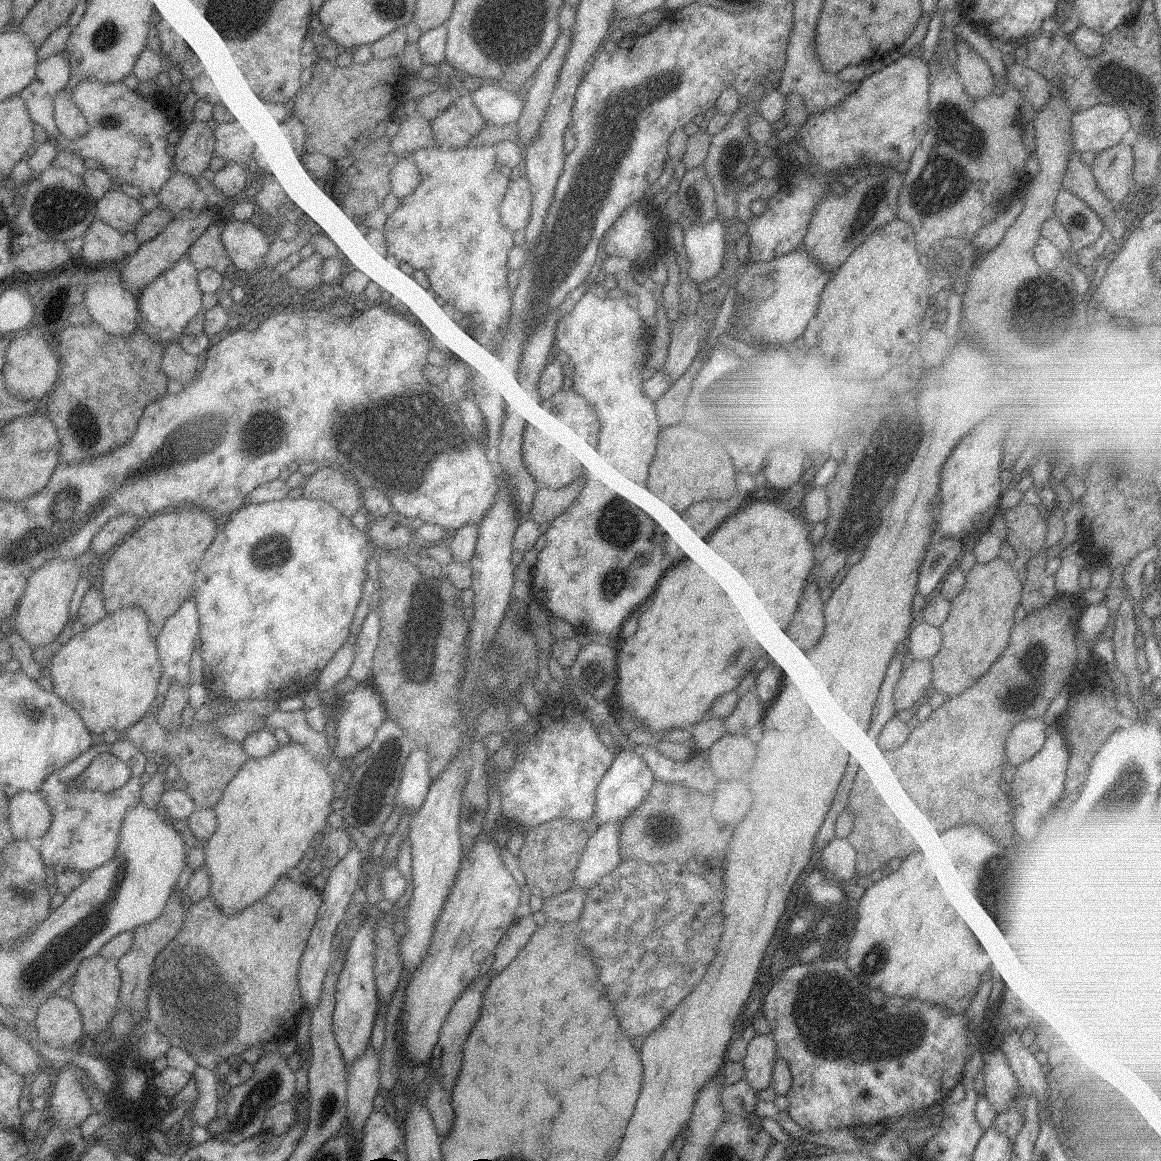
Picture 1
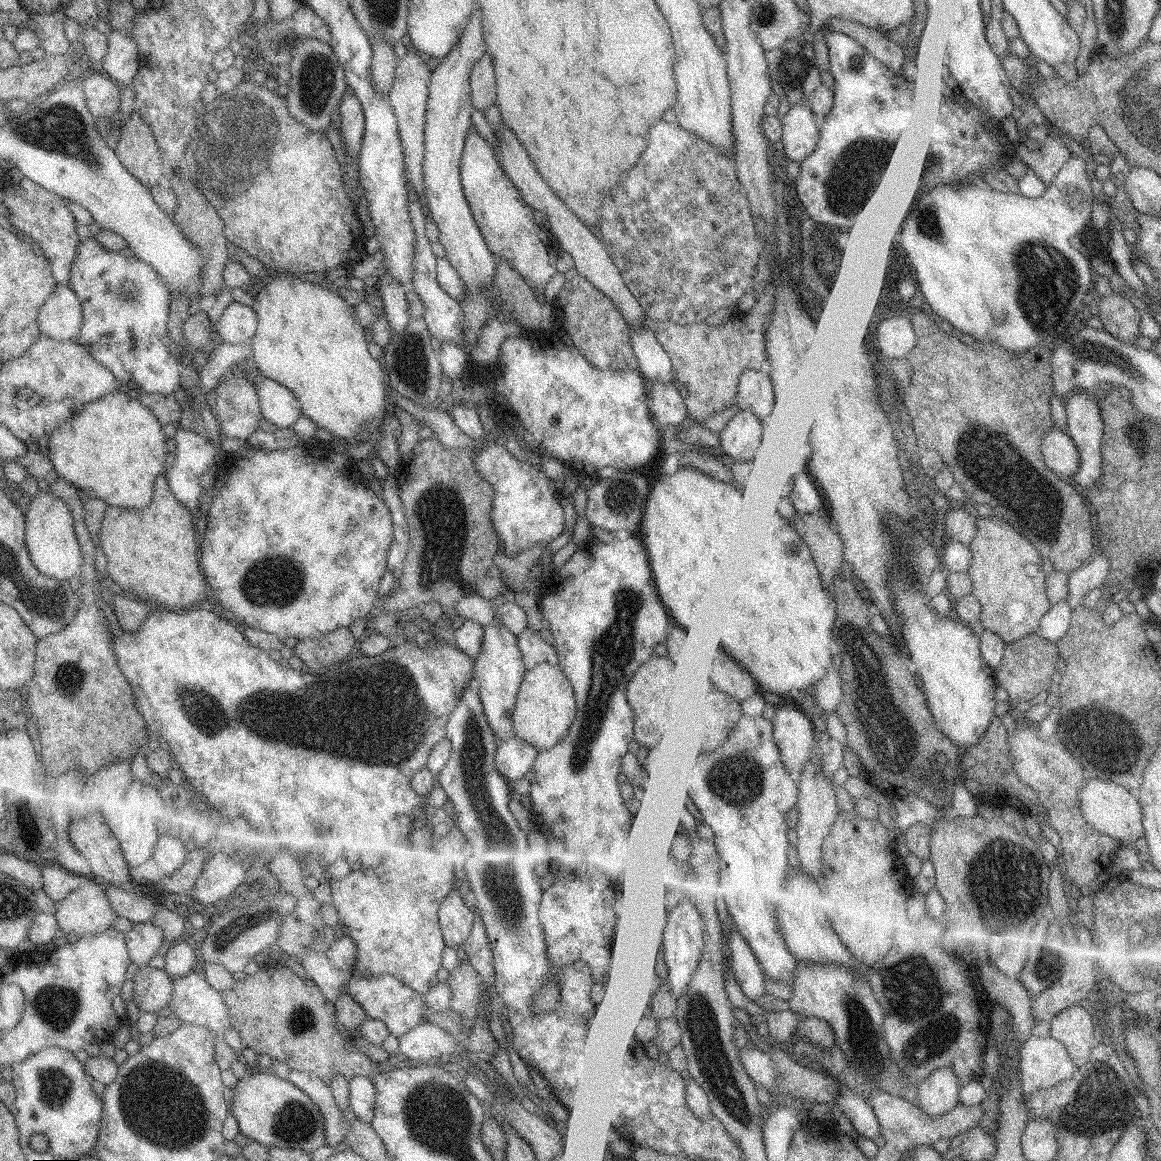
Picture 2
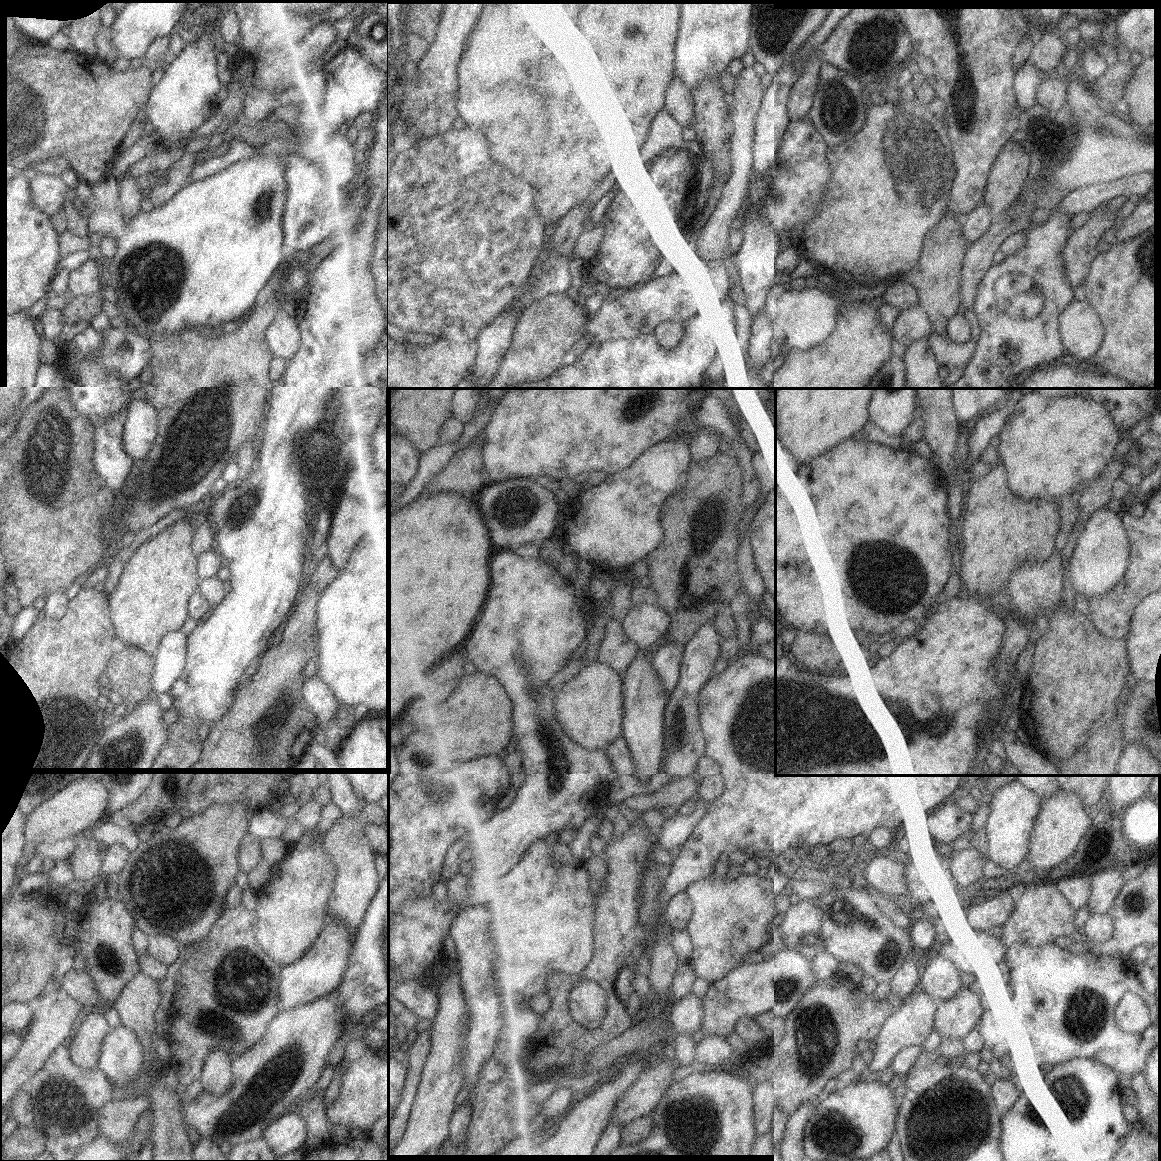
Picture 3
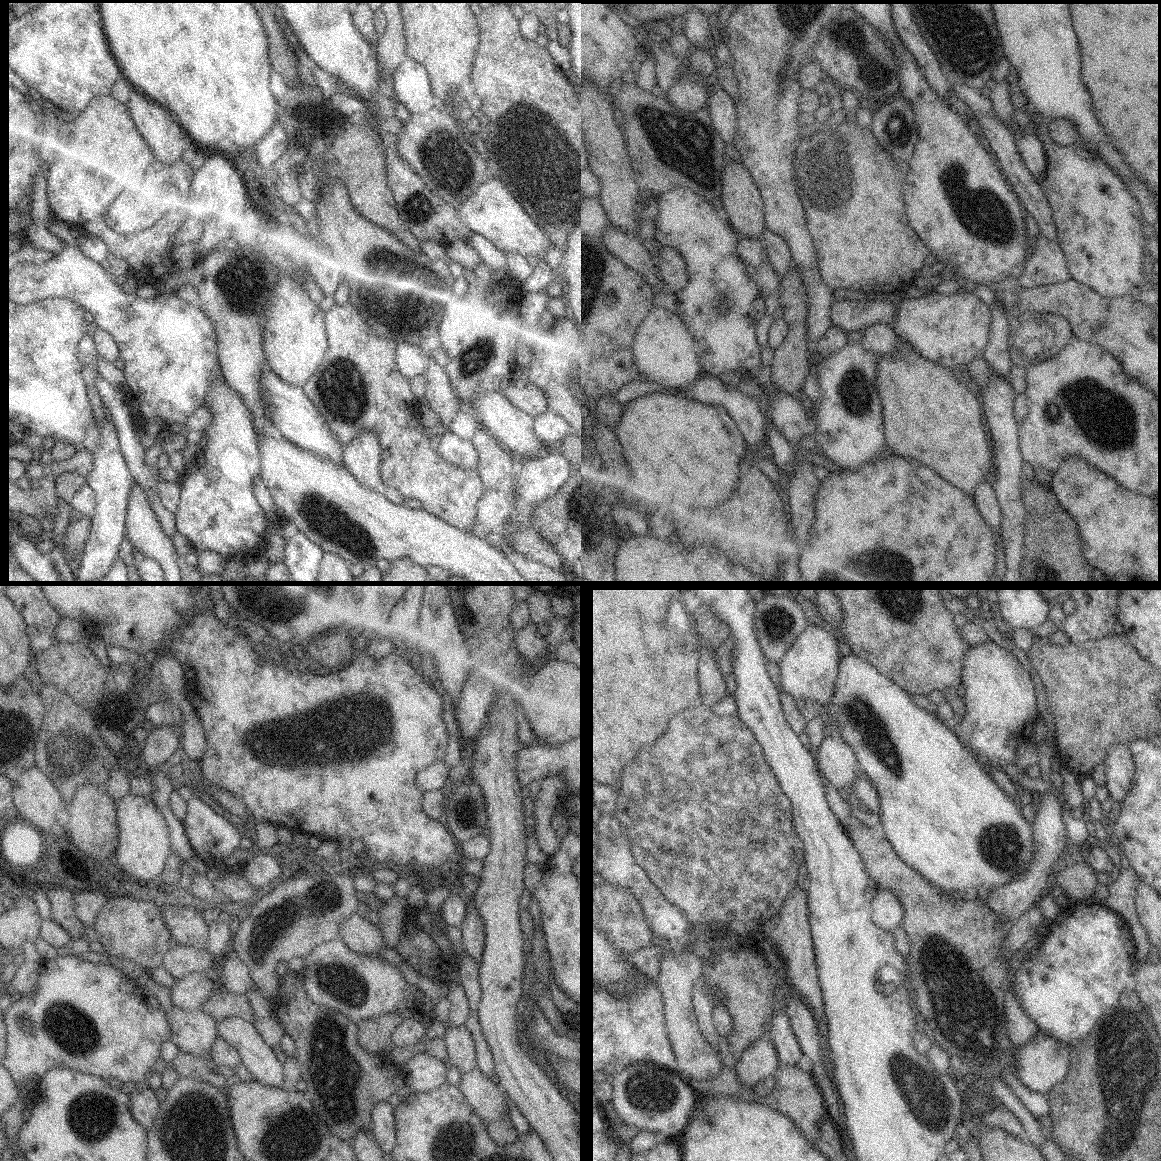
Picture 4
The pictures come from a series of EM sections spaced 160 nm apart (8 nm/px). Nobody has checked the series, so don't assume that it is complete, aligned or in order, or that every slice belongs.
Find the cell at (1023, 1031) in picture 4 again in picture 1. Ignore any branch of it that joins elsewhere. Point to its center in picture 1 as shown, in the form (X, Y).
(1022, 742)

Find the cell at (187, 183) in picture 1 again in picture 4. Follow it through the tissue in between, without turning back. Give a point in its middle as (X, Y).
(180, 961)

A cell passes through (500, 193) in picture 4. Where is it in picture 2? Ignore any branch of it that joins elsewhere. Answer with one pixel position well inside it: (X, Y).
(1108, 808)

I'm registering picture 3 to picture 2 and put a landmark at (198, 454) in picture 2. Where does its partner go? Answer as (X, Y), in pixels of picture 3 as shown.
(960, 453)

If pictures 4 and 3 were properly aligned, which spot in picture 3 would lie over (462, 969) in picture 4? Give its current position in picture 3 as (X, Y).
(682, 959)

